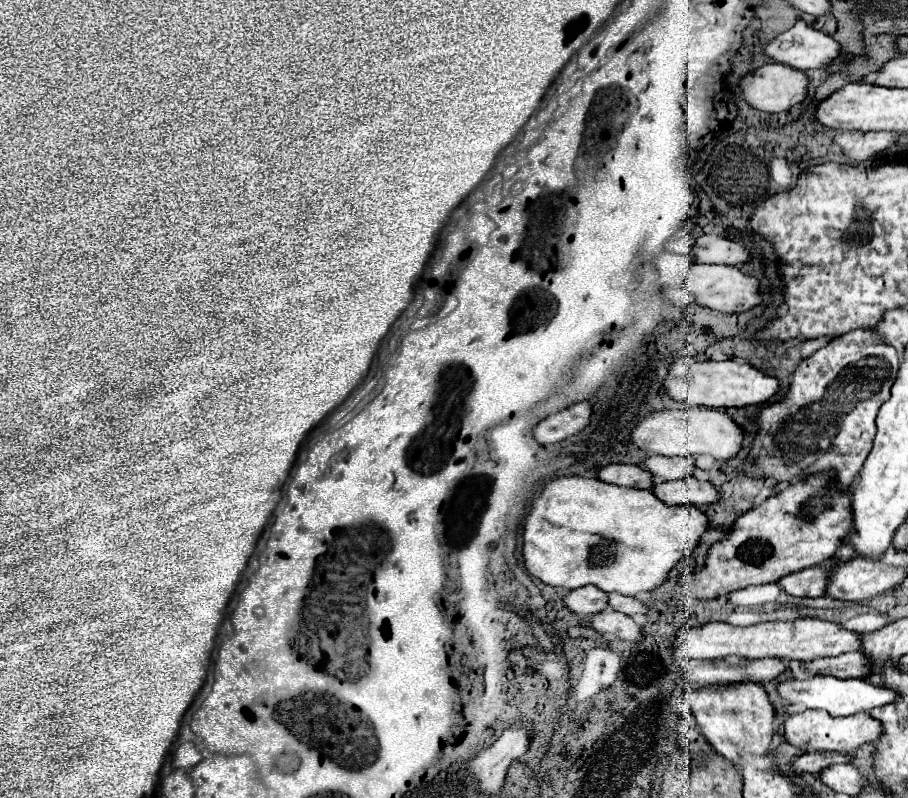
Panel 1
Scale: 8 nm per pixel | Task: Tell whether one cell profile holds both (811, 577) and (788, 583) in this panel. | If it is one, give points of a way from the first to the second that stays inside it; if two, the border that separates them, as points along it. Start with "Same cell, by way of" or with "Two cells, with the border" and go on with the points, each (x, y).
Same cell, by way of (800, 576)

